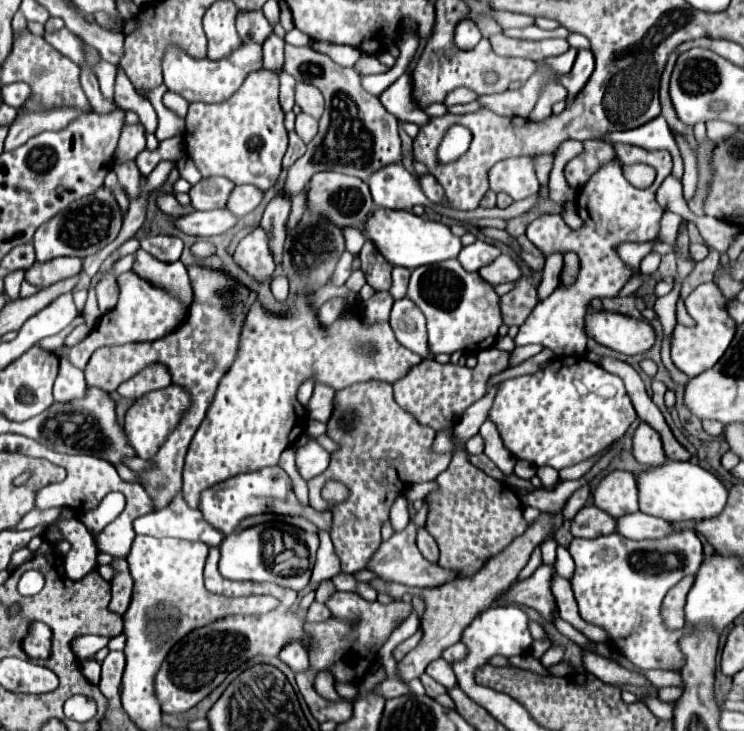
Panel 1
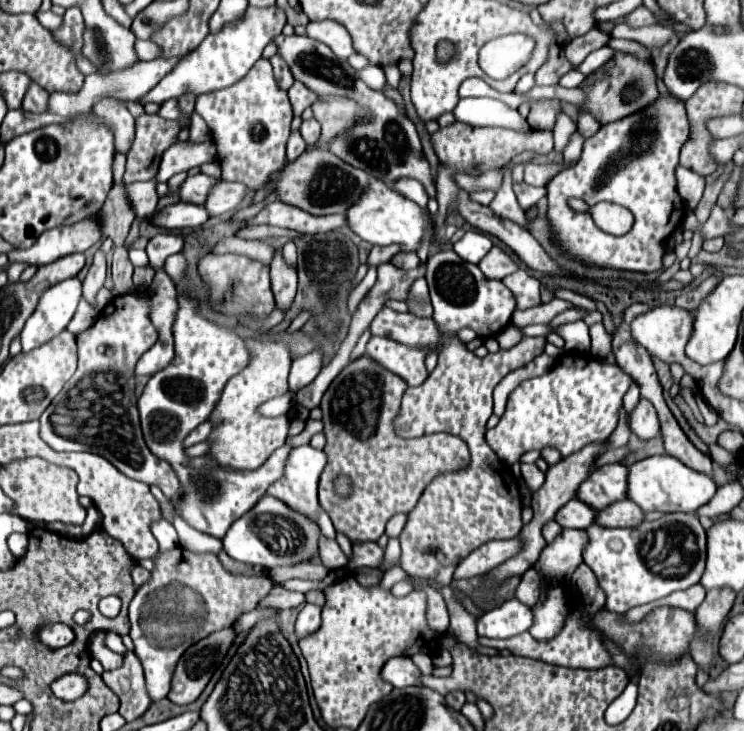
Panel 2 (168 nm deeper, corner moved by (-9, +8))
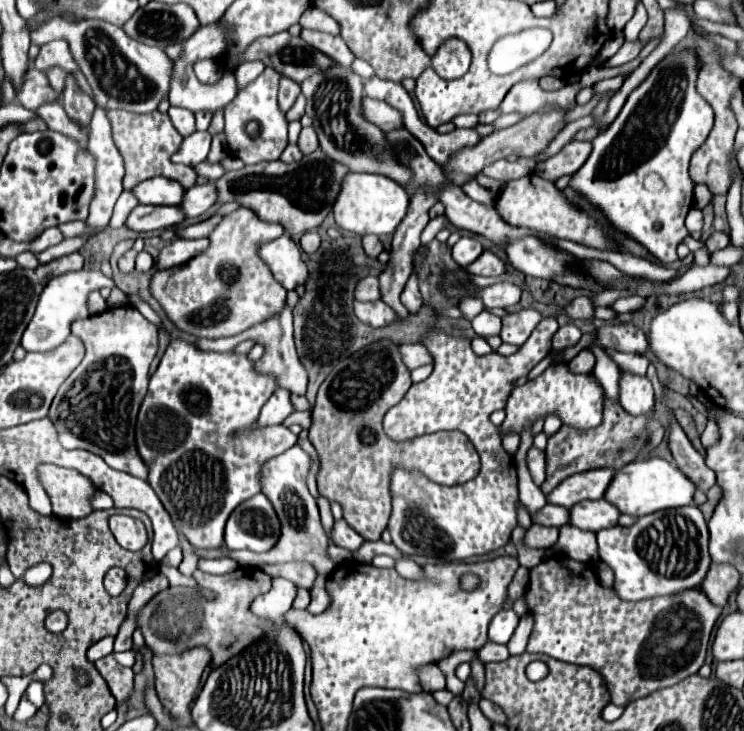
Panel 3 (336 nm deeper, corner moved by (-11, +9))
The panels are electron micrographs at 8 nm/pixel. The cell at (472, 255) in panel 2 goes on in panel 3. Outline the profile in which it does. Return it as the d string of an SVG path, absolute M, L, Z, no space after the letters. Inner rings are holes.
M462 236L454 246L452 246L452 256L458 262L458 266L468 266L472 264L480 254L484 252L482 244L472 238L472 236Z

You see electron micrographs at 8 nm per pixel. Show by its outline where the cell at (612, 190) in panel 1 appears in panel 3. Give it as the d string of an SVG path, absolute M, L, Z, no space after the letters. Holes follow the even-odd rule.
M684 48L672 50L628 96L618 118L592 140L588 160L576 174L572 174L568 182L576 194L604 214L606 222L614 230L636 240L662 264L672 264L678 260L676 246L684 236L688 236L684 218L694 206L694 182L688 176L688 162L694 150L704 144L714 126L714 112L710 104L706 104L696 92L696 76L696 56L692 56L692 52L684 52Z

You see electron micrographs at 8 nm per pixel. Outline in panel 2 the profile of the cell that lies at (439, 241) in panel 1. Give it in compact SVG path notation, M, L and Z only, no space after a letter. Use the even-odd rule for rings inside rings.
M370 177L368 189L362 191L362 197L358 203L354 203L346 211L346 221L352 233L356 233L360 239L372 243L372 245L390 245L400 243L402 251L416 251L422 241L422 231L428 229L432 235L432 217L428 211L422 211L414 201L408 197L402 197L400 193L394 193L390 185L384 181L378 181Z

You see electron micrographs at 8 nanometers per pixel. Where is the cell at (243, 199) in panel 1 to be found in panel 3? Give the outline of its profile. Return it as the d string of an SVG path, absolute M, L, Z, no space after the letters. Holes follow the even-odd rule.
M206 182L200 186L196 184L188 188L188 196L184 196L184 204L180 204L180 208L184 208L184 214L188 218L196 218L208 212L216 202L218 202L216 182Z

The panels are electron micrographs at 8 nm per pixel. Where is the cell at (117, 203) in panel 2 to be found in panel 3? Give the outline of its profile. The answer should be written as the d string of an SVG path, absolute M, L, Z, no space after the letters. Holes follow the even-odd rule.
M80 220L80 222L68 222L60 226L60 230L64 232L66 238L74 238L74 236L82 236L82 234L88 234L90 232L90 226L88 222Z

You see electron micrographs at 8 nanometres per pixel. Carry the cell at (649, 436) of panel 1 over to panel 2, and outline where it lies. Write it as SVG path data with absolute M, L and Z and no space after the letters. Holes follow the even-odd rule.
M640 397L638 405L630 411L630 429L640 439L652 439L660 433L660 421L650 401Z

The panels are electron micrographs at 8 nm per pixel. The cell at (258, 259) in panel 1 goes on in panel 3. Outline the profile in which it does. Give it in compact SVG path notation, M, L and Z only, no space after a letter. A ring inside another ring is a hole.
M238 208L210 234L210 248L186 264L152 276L152 294L168 318L184 332L200 338L234 336L272 318L286 300L286 290L256 256L256 246L284 234L282 224L258 218L254 210Z

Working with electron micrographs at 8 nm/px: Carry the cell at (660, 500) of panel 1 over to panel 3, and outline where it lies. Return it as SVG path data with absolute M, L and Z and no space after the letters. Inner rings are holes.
M646 458L646 460L634 460L620 468L604 494L606 500L612 504L620 506L622 514L632 514L632 516L646 516L658 510L668 510L668 508L680 508L680 506L692 506L694 504L694 492L696 484L688 480L688 476L682 474L682 470L664 460L664 458Z

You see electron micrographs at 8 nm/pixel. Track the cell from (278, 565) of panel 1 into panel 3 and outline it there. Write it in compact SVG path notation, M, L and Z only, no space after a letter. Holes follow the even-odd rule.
M252 496L232 512L226 524L224 542L230 550L268 552L280 540L280 520L272 502L264 496Z

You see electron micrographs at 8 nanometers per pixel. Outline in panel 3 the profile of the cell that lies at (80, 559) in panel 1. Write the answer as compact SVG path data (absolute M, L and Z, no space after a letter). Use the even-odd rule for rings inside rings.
M40 464L38 478L40 478L40 484L44 486L46 494L50 496L54 516L58 516L58 518L84 518L92 512L90 496L96 492L96 488L86 476L80 476L80 472L70 470L70 468L62 468L56 464Z

